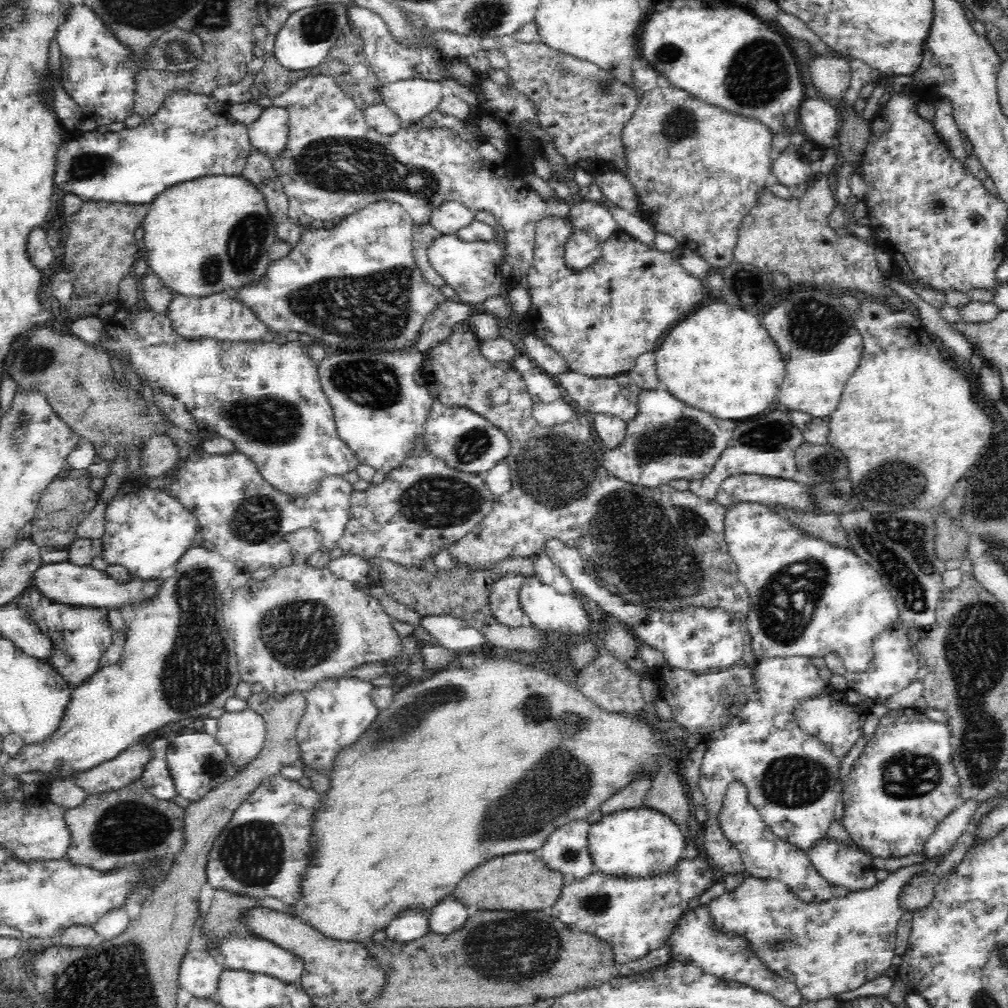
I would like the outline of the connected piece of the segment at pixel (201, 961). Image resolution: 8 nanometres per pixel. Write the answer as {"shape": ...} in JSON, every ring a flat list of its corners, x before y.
{"shape":[[188,950,183,954,179,968,179,987,196,997,215,998,222,966,214,960,212,951]]}

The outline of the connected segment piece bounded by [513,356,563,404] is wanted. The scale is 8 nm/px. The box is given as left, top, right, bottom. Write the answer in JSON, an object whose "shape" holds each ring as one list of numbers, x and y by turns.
{"shape":[[520,357,515,360,513,365,522,375,527,391,535,404,539,401,550,402,550,400,556,400,563,394,557,381,551,376,544,374,544,371,542,373,542,369,539,367,532,367,527,357]]}

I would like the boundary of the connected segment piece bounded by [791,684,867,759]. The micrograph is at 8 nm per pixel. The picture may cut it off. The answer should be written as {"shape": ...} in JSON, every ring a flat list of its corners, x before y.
{"shape":[[826,685,814,698,804,698,791,708,791,716,797,725,810,736,815,736,834,756,842,759,856,740,862,736,867,713,860,711,849,691]]}

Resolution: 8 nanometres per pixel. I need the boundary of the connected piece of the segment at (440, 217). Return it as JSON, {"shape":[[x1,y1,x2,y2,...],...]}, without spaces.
{"shape":[[458,200,443,202,431,212,431,226,442,235,456,235,460,228,470,225,474,220,475,211]]}

